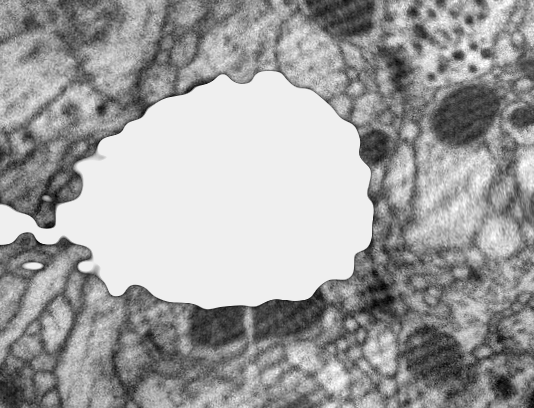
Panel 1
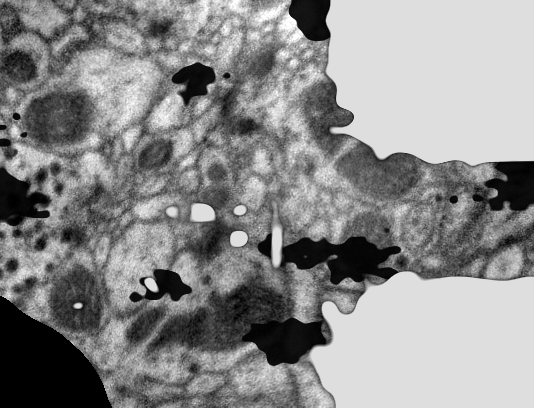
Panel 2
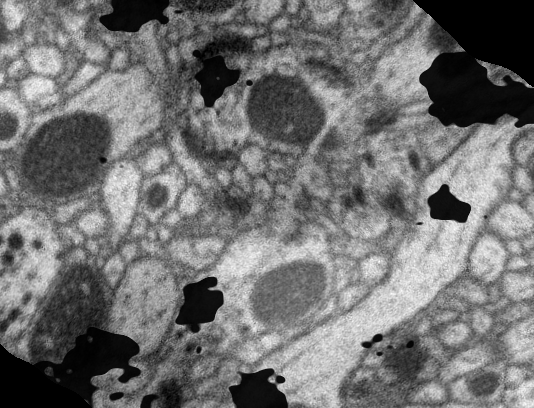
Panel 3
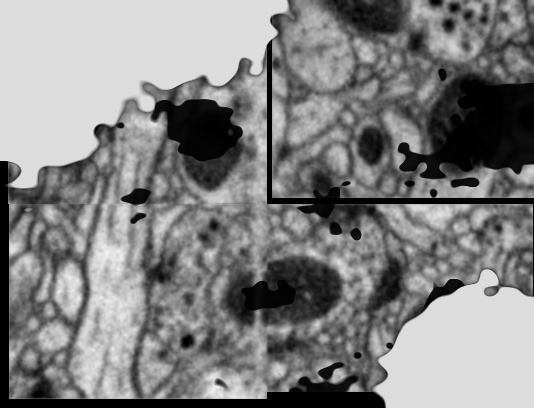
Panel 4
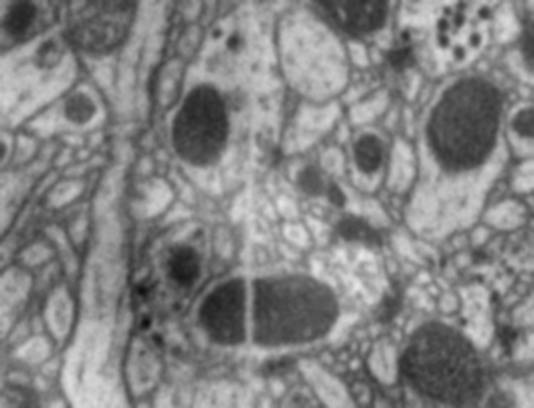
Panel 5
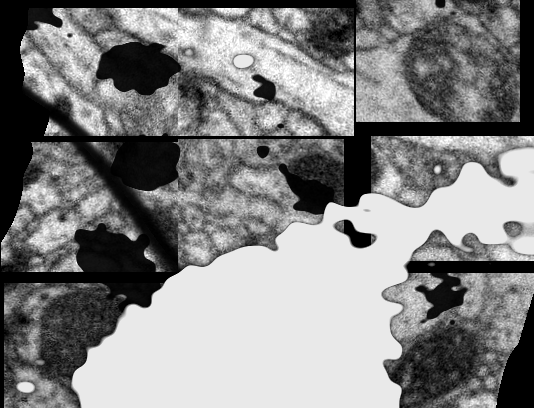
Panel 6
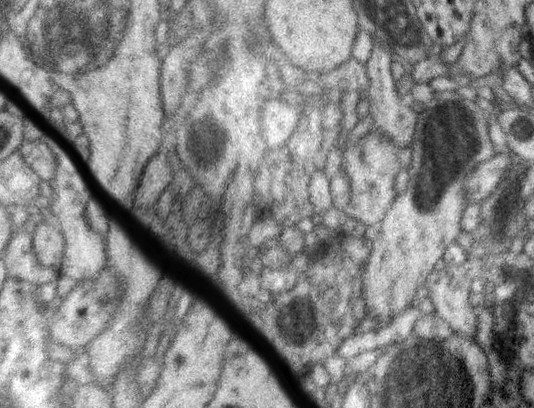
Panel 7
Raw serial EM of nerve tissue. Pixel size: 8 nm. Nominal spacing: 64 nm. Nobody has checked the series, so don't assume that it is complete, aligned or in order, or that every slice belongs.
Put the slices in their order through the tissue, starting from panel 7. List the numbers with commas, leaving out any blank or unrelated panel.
7, 6, 3, 4, 5, 1, 2

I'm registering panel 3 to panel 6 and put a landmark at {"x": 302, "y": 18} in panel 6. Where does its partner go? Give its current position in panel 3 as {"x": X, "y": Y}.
{"x": 439, "y": 326}

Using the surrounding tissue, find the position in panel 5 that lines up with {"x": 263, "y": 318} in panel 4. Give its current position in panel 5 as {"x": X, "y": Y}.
{"x": 254, "y": 328}

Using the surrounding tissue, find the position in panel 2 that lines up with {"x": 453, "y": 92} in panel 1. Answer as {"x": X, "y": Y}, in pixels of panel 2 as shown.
{"x": 62, "y": 147}

